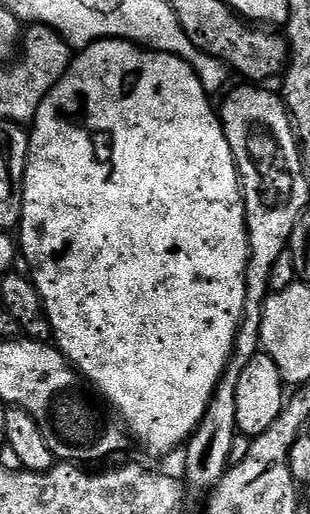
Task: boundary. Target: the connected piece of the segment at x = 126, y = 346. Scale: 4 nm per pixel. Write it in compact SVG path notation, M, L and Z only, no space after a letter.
M118 39L94 41L72 60L71 66L67 68L67 74L56 83L53 91L49 91L49 95L41 103L41 107L29 129L27 166L23 176L23 210L17 226L17 241L21 246L22 260L24 257L27 260L28 267L31 268L29 276L35 283L35 290L39 292L43 300L43 306L51 324L54 344L59 352L79 370L79 376L83 378L84 382L91 384L92 381L95 384L96 391L119 412L120 419L118 418L118 420L125 426L126 432L134 440L136 437L155 457L163 457L166 453L173 452L179 444L180 448L184 443L190 441L191 434L201 423L201 419L215 394L215 388L218 387L219 380L222 379L223 372L227 370L227 364L231 361L231 352L235 350L235 337L239 333L239 324L243 322L247 311L247 264L251 258L251 248L247 234L243 187L239 179L239 169L235 165L235 156L229 147L229 139L225 139L223 122L219 120L216 106L211 106L211 101L212 98L205 91L205 87L201 87L201 79L195 74L193 67L189 67L189 63L185 63L179 57L174 57L172 53L156 53L146 47Z

